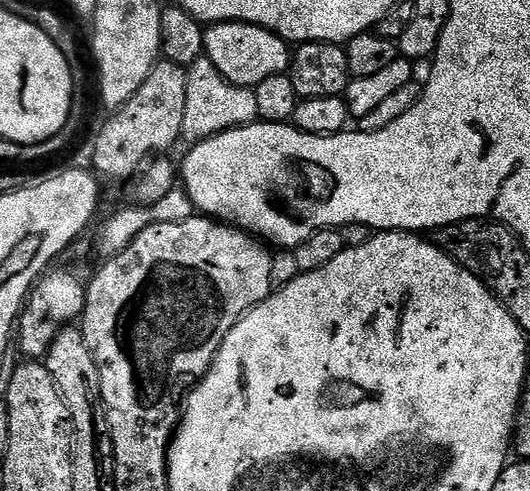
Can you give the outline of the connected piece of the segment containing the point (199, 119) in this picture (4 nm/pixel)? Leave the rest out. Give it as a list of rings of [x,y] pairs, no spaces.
[[[206,56],[187,67],[186,116],[182,116],[182,138],[188,144],[205,142],[216,134],[233,130],[239,126],[249,126],[258,118],[258,100],[255,89],[230,84],[214,68]]]

